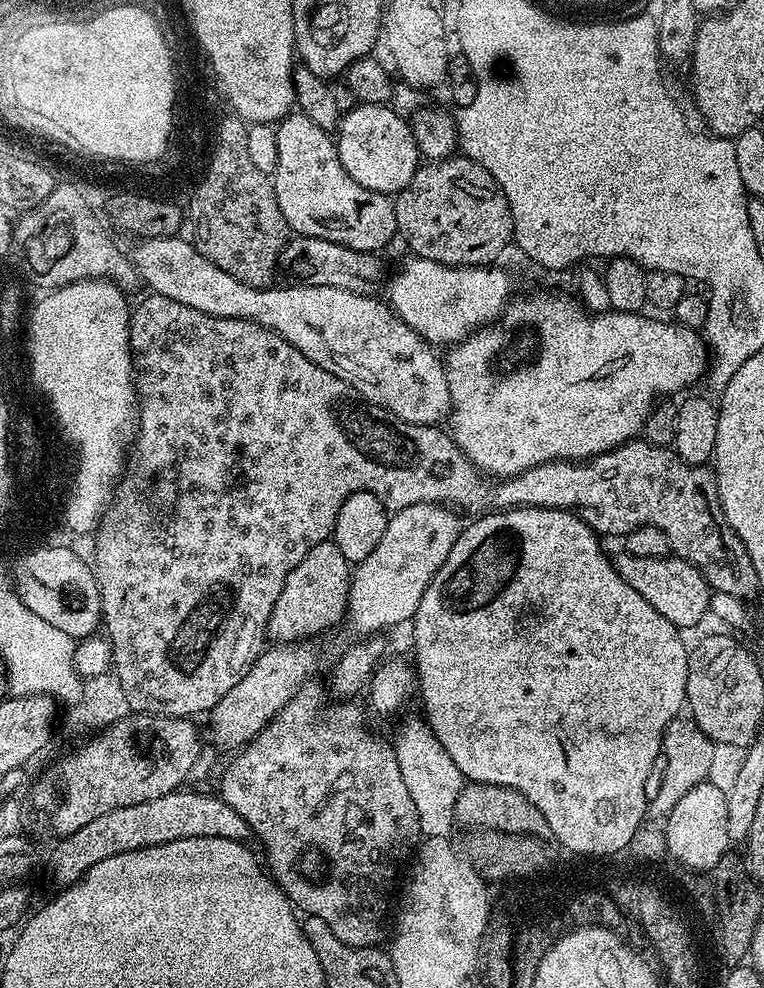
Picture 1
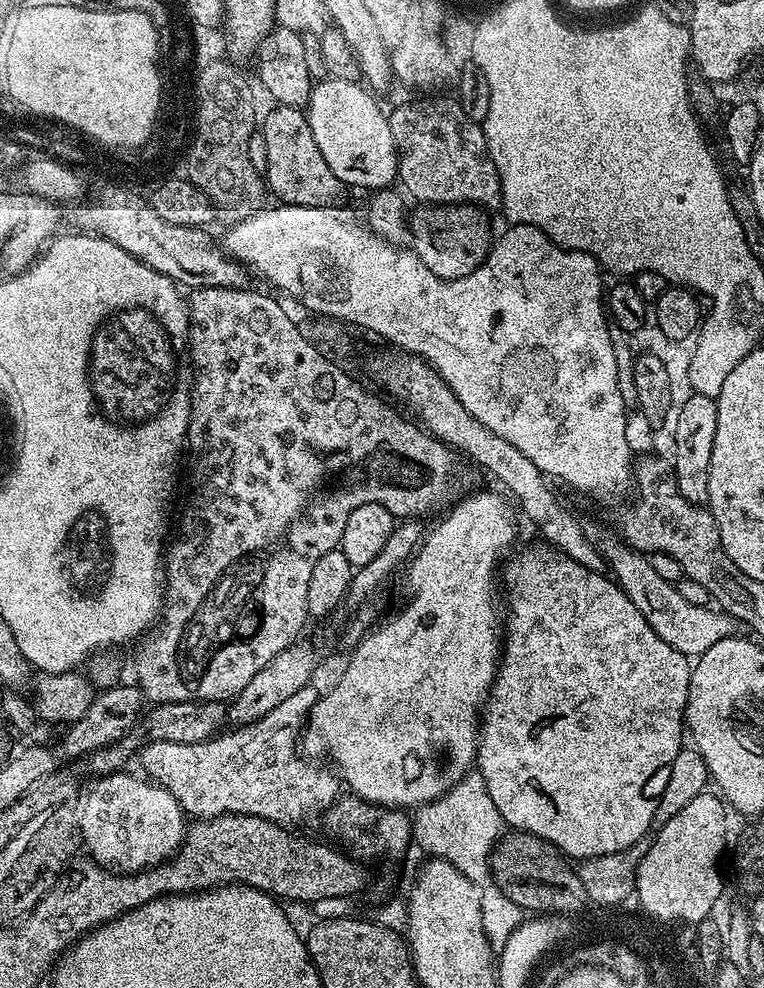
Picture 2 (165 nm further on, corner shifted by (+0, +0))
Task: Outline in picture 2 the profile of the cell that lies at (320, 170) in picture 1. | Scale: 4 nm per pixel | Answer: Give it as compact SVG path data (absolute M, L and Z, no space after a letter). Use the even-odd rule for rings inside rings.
M290 106L273 107L268 117L263 117L262 131L266 138L266 188L272 192L281 204L294 206L314 206L327 208L335 205L340 196L342 185L340 180L326 166L326 158L322 158L322 150L318 150L318 142L314 142L314 134L310 134L310 122L307 115L299 108Z

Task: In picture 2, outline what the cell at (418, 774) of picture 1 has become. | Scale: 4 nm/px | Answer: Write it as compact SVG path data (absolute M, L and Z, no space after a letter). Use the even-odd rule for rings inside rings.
M478 770L466 773L460 783L439 800L419 805L412 820L412 839L415 847L428 852L424 854L429 857L450 862L482 890L482 930L486 930L486 938L496 950L506 946L510 934L519 928L522 921L520 907L504 896L499 886L493 883L490 861L501 839L500 831L505 831L505 828L498 806L494 806L494 798L490 798L490 790L486 790L486 782Z

